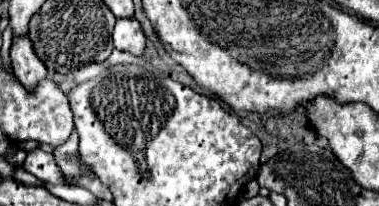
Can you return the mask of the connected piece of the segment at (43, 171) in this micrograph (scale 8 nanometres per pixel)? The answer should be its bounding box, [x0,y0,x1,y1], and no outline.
[23,150,65,184]

